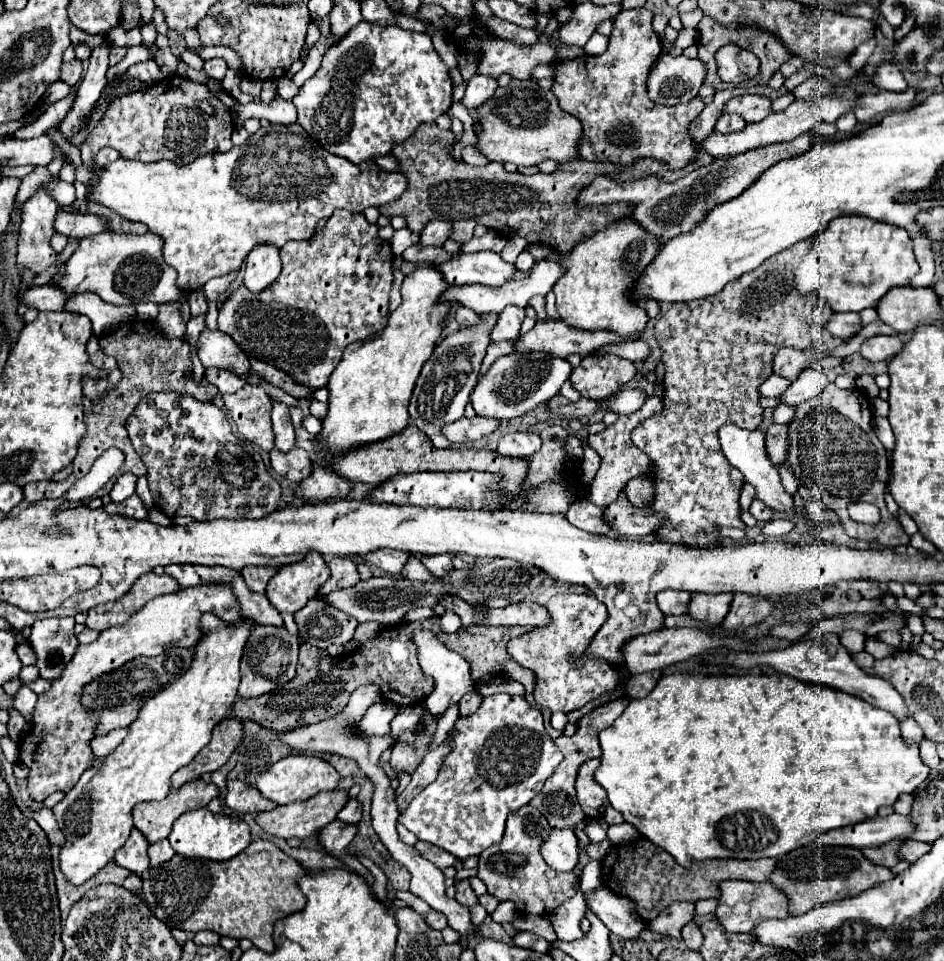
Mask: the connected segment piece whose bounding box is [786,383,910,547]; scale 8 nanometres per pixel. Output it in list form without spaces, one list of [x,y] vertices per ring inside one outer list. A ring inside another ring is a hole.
[[[828,383],[828,387],[814,399],[808,399],[800,405],[796,405],[796,413],[794,419],[788,423],[790,431],[790,449],[788,449],[788,457],[786,463],[792,467],[798,483],[802,487],[806,487],[812,497],[822,497],[822,503],[830,509],[834,509],[840,517],[840,527],[844,529],[846,535],[862,539],[862,541],[870,541],[870,539],[878,539],[884,545],[906,545],[910,541],[910,537],[902,531],[902,525],[888,513],[886,503],[884,503],[884,491],[886,491],[886,481],[888,481],[888,451],[884,449],[884,445],[880,443],[880,439],[874,433],[872,427],[872,403],[870,399],[858,391],[858,389],[838,389],[834,387],[834,383]],[[852,501],[866,501],[866,503],[874,503],[880,509],[882,521],[880,521],[880,529],[876,529],[874,525],[860,525],[850,521],[846,505]]]

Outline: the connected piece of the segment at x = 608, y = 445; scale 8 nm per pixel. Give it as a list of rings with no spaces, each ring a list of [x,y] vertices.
[[[648,397],[646,403],[640,407],[640,411],[628,415],[628,417],[618,417],[618,421],[610,427],[606,427],[602,433],[598,435],[588,435],[588,443],[594,451],[598,451],[598,455],[602,457],[602,463],[600,463],[600,469],[592,481],[592,489],[590,489],[590,501],[594,505],[600,505],[600,507],[608,507],[612,501],[616,501],[620,489],[632,479],[632,477],[638,477],[638,475],[644,475],[648,473],[650,469],[650,459],[644,451],[640,451],[636,445],[632,445],[632,439],[630,439],[630,431],[640,423],[644,421],[646,417],[650,417],[652,413],[660,411],[662,409],[662,401],[658,397]]]

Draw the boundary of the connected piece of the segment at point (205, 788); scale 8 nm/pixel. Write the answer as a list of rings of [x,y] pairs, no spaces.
[[[202,779],[190,781],[180,789],[172,789],[168,797],[162,801],[138,803],[132,809],[134,827],[140,829],[150,843],[156,843],[170,835],[174,821],[182,813],[208,807],[208,803],[218,797],[220,797],[220,789],[214,783],[204,783]]]

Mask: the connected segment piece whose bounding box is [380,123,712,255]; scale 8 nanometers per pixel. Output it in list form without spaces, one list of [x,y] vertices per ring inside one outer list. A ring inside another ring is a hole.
[[[424,123],[416,129],[416,133],[394,147],[392,155],[400,161],[402,173],[408,177],[408,189],[402,193],[398,201],[392,201],[380,207],[382,215],[402,215],[412,233],[420,233],[424,225],[432,219],[448,221],[452,225],[452,241],[464,243],[472,239],[472,231],[476,225],[486,225],[496,233],[502,233],[504,239],[524,237],[528,243],[544,243],[556,253],[566,255],[574,245],[584,241],[586,237],[598,233],[606,225],[616,219],[628,215],[630,205],[598,205],[588,209],[576,209],[574,199],[580,189],[584,189],[596,175],[610,173],[622,181],[640,179],[648,173],[662,175],[664,181],[676,181],[700,165],[712,163],[708,153],[698,151],[696,159],[688,163],[688,167],[672,171],[662,161],[654,161],[654,157],[646,157],[636,161],[634,165],[616,165],[610,161],[570,161],[558,165],[558,171],[552,175],[522,175],[508,173],[502,163],[488,163],[486,167],[474,167],[464,161],[456,161],[452,155],[452,147],[458,143],[458,135],[452,131],[442,131],[434,123]],[[436,139],[436,141],[434,141]]]

